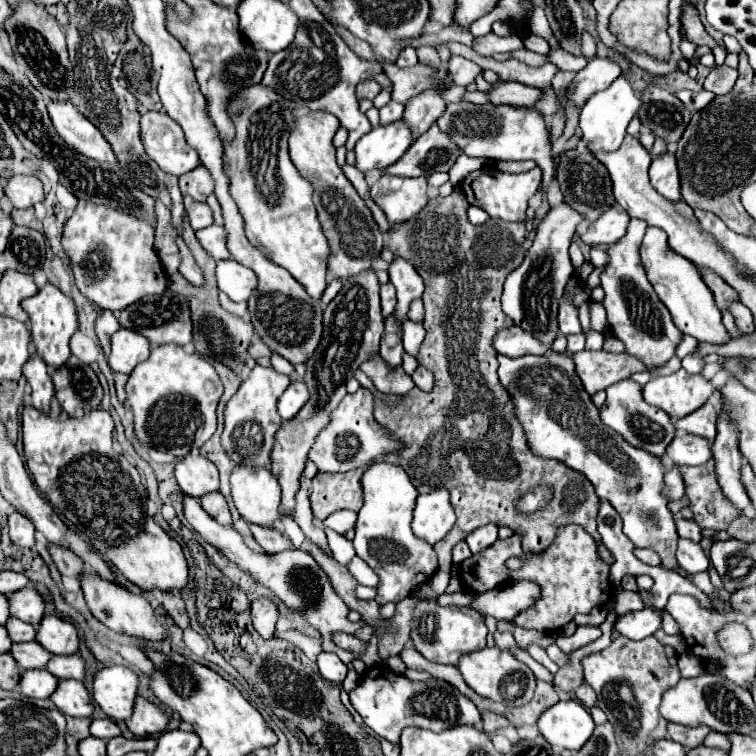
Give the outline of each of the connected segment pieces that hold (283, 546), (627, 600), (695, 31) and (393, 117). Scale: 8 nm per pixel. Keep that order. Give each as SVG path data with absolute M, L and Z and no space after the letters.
M250 525L250 531L252 531L254 539L258 541L258 545L260 545L268 555L274 555L274 553L280 553L280 551L292 549L292 543L290 543L278 529L266 529L266 527Z
M620 591L616 595L616 613L624 615L624 609L642 609L644 603L636 591Z
M684 3L684 15L682 15L682 35L684 39L690 39L692 43L696 45L708 45L708 47L714 47L716 41L706 33L704 25L700 23L700 17L698 17L698 11Z
M390 101L386 107L380 109L380 125L398 121L400 115L402 115L402 111L404 111L404 107L402 107L400 103L392 103L392 101Z

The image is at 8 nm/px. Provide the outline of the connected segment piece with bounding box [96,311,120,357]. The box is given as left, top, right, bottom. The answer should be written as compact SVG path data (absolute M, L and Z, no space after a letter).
M102 311L100 319L96 321L96 335L100 339L100 345L102 345L102 351L104 355L108 357L110 355L110 337L120 329L116 317L112 311Z

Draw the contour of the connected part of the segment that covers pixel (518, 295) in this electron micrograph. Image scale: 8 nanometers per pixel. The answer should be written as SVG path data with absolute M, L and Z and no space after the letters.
M562 201L558 207L552 207L546 217L540 221L536 229L534 243L530 251L526 253L520 267L516 267L506 283L502 293L502 311L524 331L532 333L540 343L550 345L558 335L558 301L564 297L564 289L572 277L572 263L568 257L568 247L572 243L572 237L576 233L576 225L584 217L568 207L566 201Z

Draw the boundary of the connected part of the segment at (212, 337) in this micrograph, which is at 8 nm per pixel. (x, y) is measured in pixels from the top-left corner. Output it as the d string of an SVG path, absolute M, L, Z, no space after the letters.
M184 213L182 217L182 239L184 243L188 245L188 249L192 251L198 267L204 271L204 287L192 287L180 273L174 273L168 277L168 287L180 295L184 295L190 303L190 311L192 311L192 323L194 323L194 347L200 355L206 355L206 357L212 357L220 363L224 363L226 367L230 367L238 377L244 377L246 373L246 363L244 363L244 355L248 353L248 347L252 343L252 337L254 337L254 327L252 323L228 313L222 309L222 305L218 303L218 285L216 285L216 275L214 275L214 267L216 267L216 261L202 249L202 245L198 243L190 223L188 223L188 217Z

